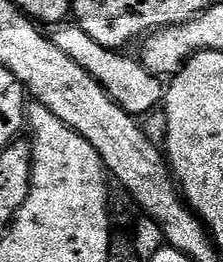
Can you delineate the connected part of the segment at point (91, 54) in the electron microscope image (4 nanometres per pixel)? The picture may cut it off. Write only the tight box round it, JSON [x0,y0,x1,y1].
[52,22,164,118]

